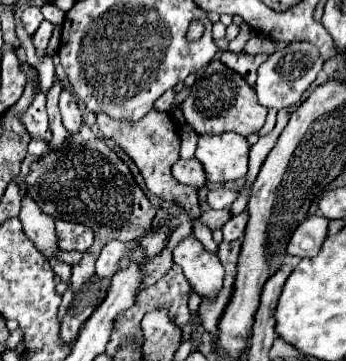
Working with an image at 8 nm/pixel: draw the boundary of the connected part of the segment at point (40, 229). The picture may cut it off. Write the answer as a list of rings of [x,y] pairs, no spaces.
[[[25,195],[21,199],[21,213],[19,219],[23,223],[25,235],[33,241],[33,245],[51,263],[51,267],[56,275],[61,277],[61,280],[68,285],[67,291],[62,295],[62,302],[58,310],[58,318],[61,320],[66,314],[71,301],[74,298],[72,291],[71,275],[72,267],[57,258],[56,253],[60,251],[58,247],[58,240],[55,232],[55,220],[47,217],[39,205],[29,199],[29,195]]]

